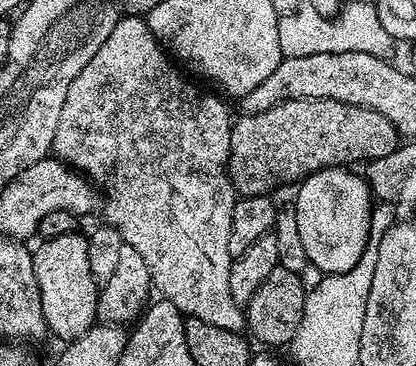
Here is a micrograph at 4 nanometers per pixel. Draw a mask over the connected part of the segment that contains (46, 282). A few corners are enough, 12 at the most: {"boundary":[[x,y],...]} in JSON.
{"boundary":[[87,237],[40,240],[33,271],[48,334],[75,341],[97,321]]}

